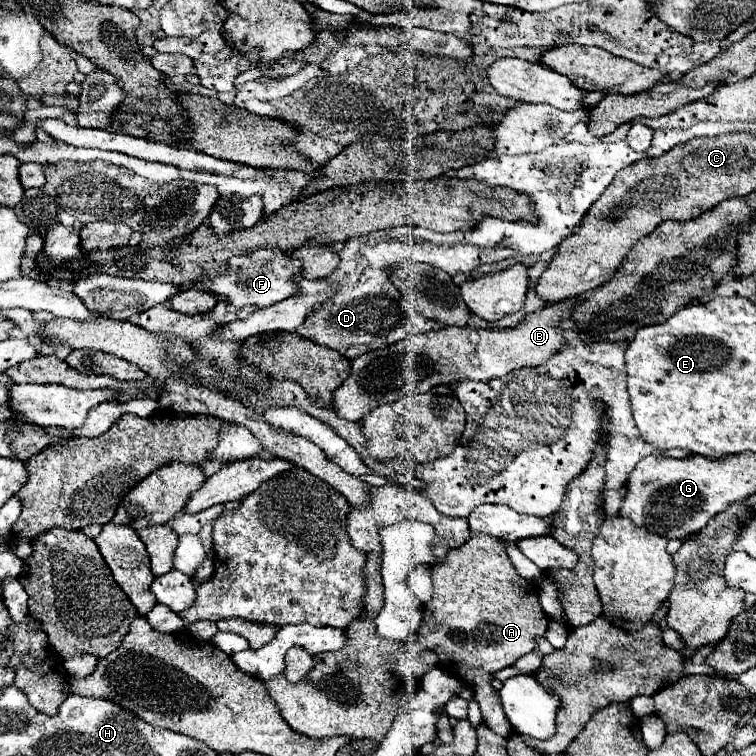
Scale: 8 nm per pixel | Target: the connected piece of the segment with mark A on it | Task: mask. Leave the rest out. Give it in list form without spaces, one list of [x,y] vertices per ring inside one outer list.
[[[474,534],[458,552],[464,562],[454,560],[450,554],[444,563],[432,569],[434,594],[426,604],[426,614],[416,636],[418,650],[434,650],[440,658],[440,668],[452,672],[460,668],[462,674],[454,676],[478,688],[474,690],[474,698],[480,704],[482,720],[490,730],[508,738],[512,728],[502,712],[498,692],[490,686],[490,676],[528,654],[532,640],[544,636],[550,620],[540,608],[536,584],[528,584],[516,574],[498,538]]]

